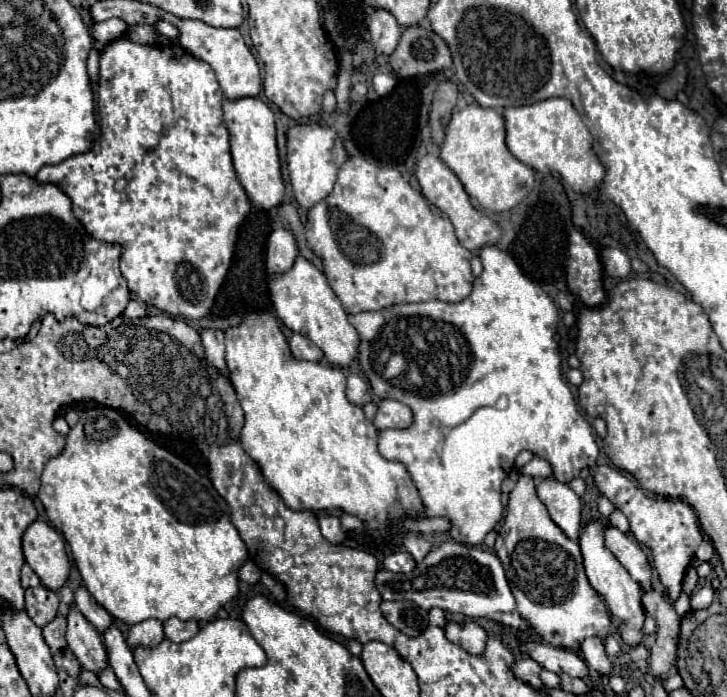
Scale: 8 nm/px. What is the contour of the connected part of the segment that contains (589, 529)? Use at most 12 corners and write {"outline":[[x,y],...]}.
{"outline":[[600,521],[580,533],[590,585],[622,641],[638,647],[646,611],[640,585],[604,547]]}

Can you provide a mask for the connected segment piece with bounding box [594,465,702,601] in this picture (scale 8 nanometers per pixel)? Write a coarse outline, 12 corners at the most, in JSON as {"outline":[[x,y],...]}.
{"outline":[[616,467],[594,485],[628,517],[676,601],[702,543],[684,501],[642,493]]}

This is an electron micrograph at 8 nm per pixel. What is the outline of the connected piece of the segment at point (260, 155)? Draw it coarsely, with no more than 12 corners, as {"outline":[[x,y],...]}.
{"outline":[[224,99],[234,169],[250,201],[278,207],[284,183],[272,109]]}

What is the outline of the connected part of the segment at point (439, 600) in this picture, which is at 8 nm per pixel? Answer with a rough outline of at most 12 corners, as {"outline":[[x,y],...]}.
{"outline":[[456,541],[410,573],[380,569],[382,599],[530,631],[494,553]]}

